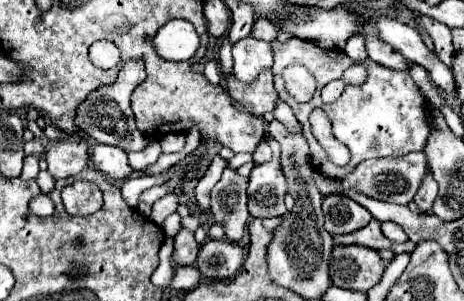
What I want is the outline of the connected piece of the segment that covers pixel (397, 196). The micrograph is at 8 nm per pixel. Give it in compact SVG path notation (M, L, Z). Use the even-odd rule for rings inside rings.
M408 153L402 157L368 159L368 161L360 163L352 171L352 175L348 175L344 179L328 179L326 175L320 175L320 173L314 173L314 179L316 179L316 185L318 185L322 195L334 193L336 187L358 187L358 191L364 191L372 199L384 199L384 201L408 205L414 199L418 187L422 185L426 173L428 173L428 165L426 165L424 153Z

